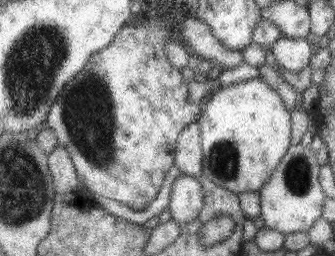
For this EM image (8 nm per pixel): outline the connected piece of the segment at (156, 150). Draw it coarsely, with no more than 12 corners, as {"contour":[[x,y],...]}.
{"contour":[[164,20],[127,25],[47,126],[95,196],[140,212],[202,108]]}

